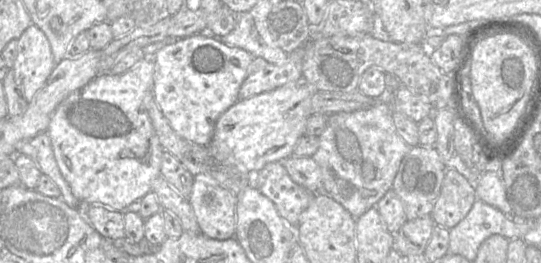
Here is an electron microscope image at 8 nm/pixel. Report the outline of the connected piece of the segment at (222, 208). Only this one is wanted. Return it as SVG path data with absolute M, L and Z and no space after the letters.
M196 175L188 197L200 233L213 239L234 238L237 196L211 177Z

